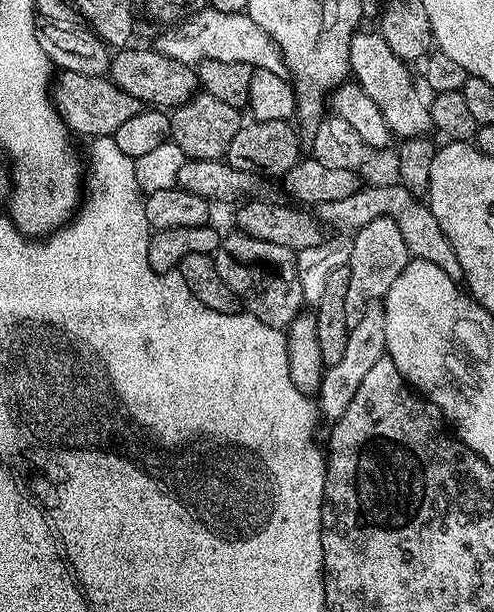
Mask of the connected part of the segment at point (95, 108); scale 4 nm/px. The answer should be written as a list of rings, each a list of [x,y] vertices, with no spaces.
[[[61,71],[56,76],[52,90],[55,106],[66,126],[72,132],[88,137],[113,135],[119,125],[125,124],[131,117],[143,110],[140,100],[124,91],[117,83],[105,75],[88,75],[74,71]]]

